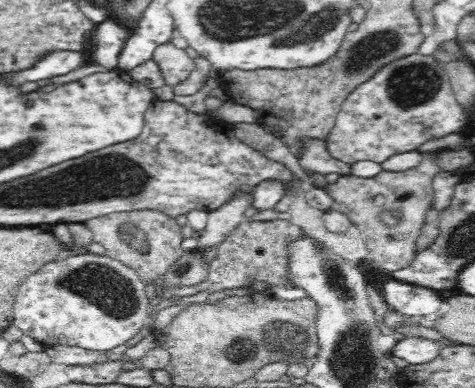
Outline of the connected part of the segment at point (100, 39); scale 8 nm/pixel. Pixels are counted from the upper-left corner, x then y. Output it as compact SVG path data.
M111 16L101 23L94 24L93 29L96 29L94 31L96 51L93 55L97 63L109 68L110 71L116 69L120 63L121 53L133 36L133 32L121 27L118 20Z

